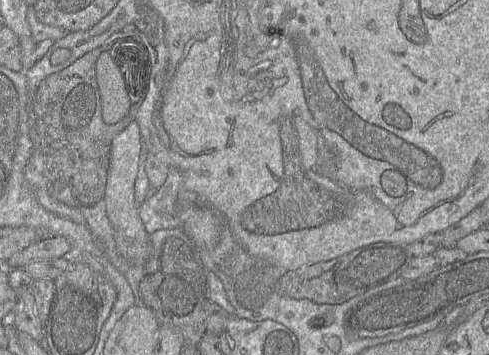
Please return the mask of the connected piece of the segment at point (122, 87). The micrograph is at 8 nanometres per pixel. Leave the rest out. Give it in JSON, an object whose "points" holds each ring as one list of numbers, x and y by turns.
{"points":[[109,51,102,52,95,67,102,103,102,119,108,125,115,124,126,116,132,104,128,91,134,92,129,71,124,69,123,62,118,57,120,52,114,53,117,59,109,63]]}

